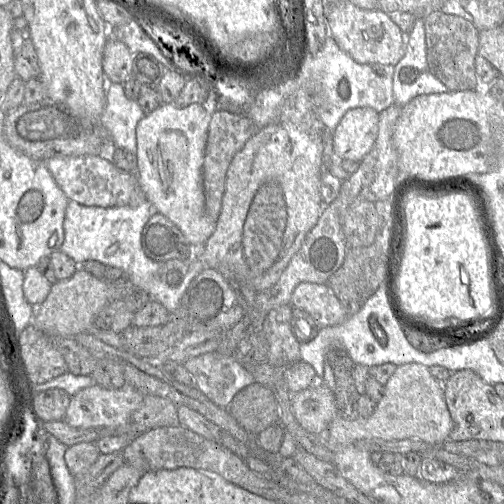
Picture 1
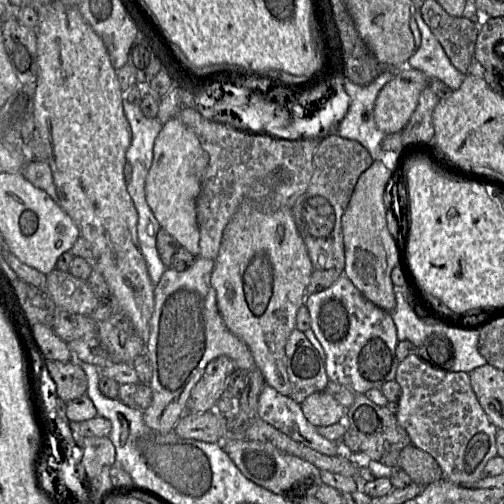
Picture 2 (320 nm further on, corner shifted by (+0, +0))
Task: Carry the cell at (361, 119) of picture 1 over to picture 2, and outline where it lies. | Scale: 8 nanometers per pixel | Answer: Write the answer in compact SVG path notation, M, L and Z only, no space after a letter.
M407 62L395 69L393 78L378 93L373 109L375 124L386 135L403 130L417 106L420 93L428 86L427 75Z

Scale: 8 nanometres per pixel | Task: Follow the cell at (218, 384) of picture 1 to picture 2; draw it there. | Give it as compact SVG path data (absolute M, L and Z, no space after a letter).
M267 384L259 396L258 415L294 441L320 453L328 456L343 453L341 442L332 442L322 437L317 431L318 427L304 416L299 403Z

